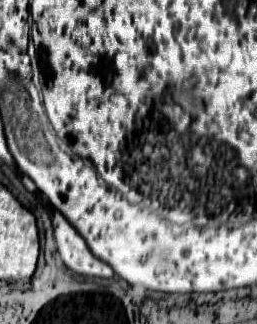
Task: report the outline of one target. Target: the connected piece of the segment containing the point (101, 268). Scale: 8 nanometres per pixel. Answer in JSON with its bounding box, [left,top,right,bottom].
[54,215,112,277]

